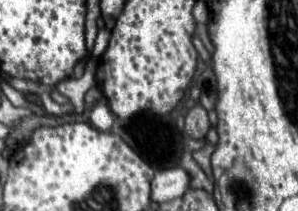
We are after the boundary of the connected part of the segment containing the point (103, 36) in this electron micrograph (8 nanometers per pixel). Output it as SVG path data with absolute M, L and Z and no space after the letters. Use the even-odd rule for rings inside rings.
M106 28L99 30L96 41L94 43L94 47L91 51L91 57L93 59L99 59L102 56L102 53L104 53L105 49L108 46L110 35L111 32Z

